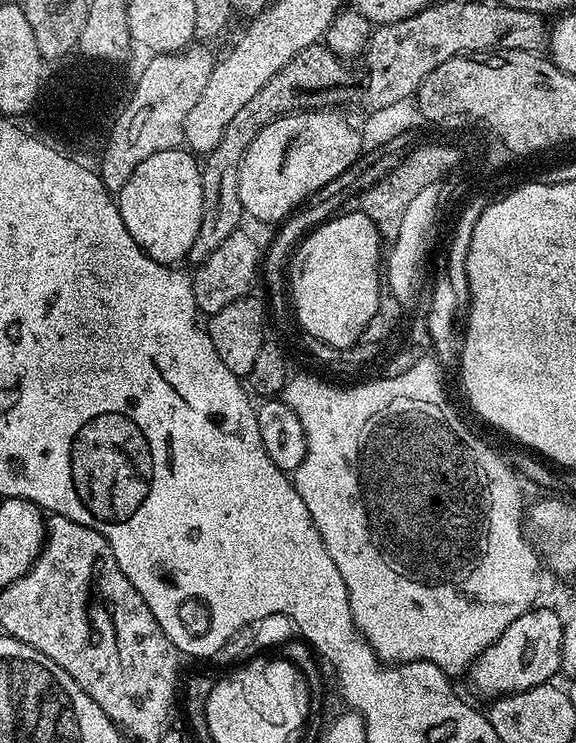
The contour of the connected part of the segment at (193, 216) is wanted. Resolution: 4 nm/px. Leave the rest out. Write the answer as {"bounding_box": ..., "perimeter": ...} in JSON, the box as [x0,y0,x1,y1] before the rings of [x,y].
{"bounding_box":[118,147,202,265],"perimeter":[[[183,147],[162,150],[152,154],[137,166],[130,174],[129,181],[118,193],[118,203],[122,222],[126,222],[126,230],[130,230],[130,238],[138,242],[138,246],[150,258],[160,264],[175,265],[176,260],[184,260],[190,246],[194,246],[194,238],[198,238],[198,226],[202,222],[202,171],[196,164],[197,157]]]}

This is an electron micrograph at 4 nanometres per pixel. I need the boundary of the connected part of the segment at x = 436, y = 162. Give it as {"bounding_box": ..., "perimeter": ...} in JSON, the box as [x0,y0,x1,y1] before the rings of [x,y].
{"bounding_box":[343,142,452,238],"perimeter":[[[435,142],[421,143],[412,149],[408,157],[398,166],[390,170],[380,181],[350,195],[343,201],[344,212],[361,212],[374,222],[381,238],[395,238],[402,227],[402,218],[409,209],[410,202],[428,186],[428,181],[436,179],[440,172],[450,166],[452,156],[448,150],[440,148]]]}

